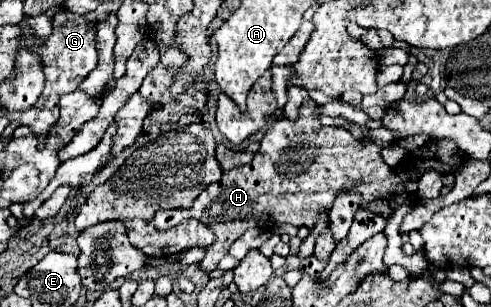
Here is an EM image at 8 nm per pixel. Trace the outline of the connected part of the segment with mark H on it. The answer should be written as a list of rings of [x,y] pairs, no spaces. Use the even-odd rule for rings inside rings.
[[[312,99],[300,107],[296,121],[280,117],[266,131],[258,153],[250,165],[224,173],[216,185],[208,185],[194,205],[186,209],[184,219],[198,219],[208,225],[216,239],[206,249],[198,269],[212,273],[230,245],[250,227],[272,229],[280,223],[314,229],[320,213],[328,213],[342,185],[366,179],[378,181],[390,175],[390,167],[380,157],[380,147],[367,137],[358,141],[346,129],[322,127],[314,111],[320,109]]]

